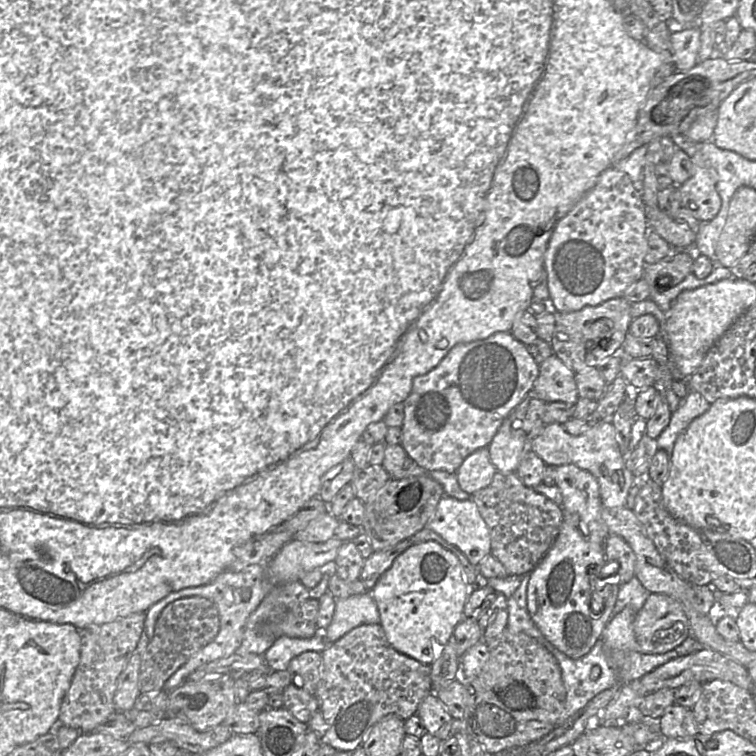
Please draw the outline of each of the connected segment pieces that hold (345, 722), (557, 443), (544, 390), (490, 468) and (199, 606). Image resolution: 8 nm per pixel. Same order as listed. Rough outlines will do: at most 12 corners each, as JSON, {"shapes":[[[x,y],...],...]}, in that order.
{"shapes":[[[380,624],[321,653],[321,744],[352,752],[387,715],[432,693],[431,666],[397,652]],[[611,423],[579,436],[546,425],[529,450],[547,466],[576,465],[604,508],[624,508],[634,475]],[[555,354],[539,364],[532,391],[575,405],[575,373]],[[488,448],[470,454],[456,472],[469,495],[486,488],[497,470]],[[199,596],[168,604],[141,655],[139,690],[168,678],[214,640],[220,621]]]}

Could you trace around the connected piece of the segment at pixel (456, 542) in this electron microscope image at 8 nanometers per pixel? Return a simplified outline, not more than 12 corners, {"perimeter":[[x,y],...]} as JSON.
{"perimeter":[[443,496],[426,528],[474,566],[491,554],[472,500]]}

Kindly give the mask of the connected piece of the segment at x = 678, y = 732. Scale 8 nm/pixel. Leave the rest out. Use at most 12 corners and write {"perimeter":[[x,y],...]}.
{"perimeter":[[676,704],[658,719],[665,739],[698,733],[692,709]]}

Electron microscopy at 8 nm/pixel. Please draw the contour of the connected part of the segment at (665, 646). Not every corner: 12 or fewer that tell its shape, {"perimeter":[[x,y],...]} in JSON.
{"perimeter":[[651,593],[635,616],[639,653],[663,654],[689,636],[676,600]]}

